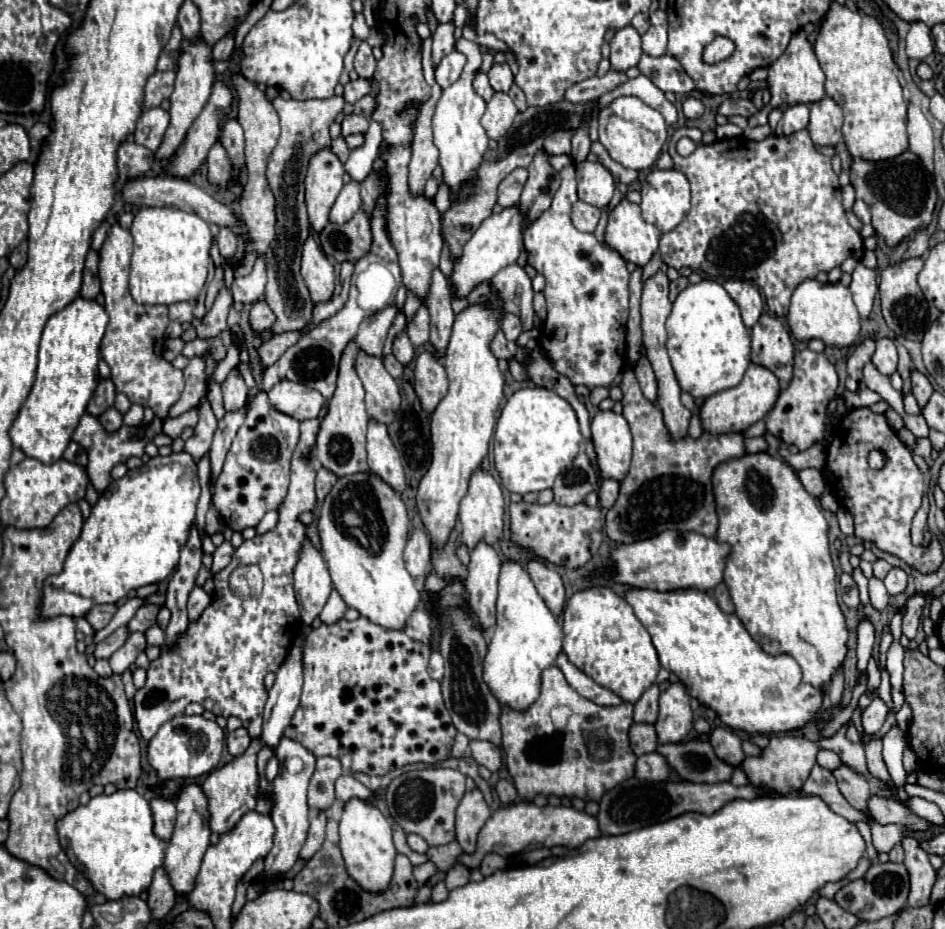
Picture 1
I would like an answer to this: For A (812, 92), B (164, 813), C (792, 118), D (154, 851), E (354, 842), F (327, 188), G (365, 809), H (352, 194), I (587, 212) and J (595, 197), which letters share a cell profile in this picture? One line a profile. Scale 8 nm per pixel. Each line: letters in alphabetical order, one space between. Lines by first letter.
A
B
C
D
E G
F
H
I
J

